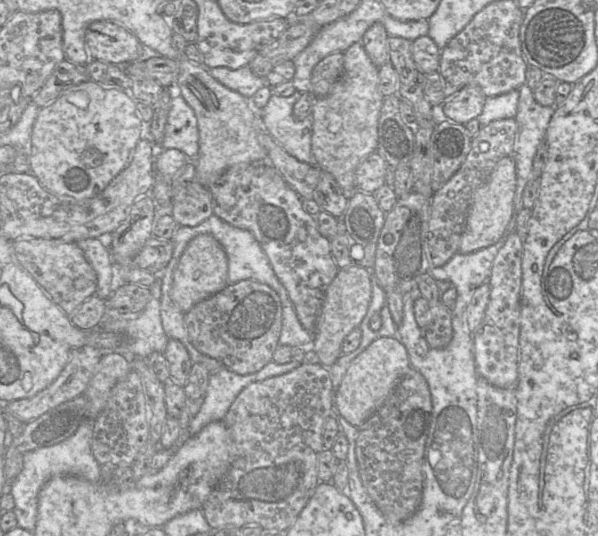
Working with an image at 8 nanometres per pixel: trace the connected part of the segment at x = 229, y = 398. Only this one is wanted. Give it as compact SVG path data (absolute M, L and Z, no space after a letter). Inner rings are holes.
M270 361L266 366L264 366L258 372L247 374L247 375L239 375L235 372L229 370L228 368L223 368L218 372L215 372L210 375L209 385L207 388L207 393L204 399L204 402L197 413L190 422L189 427L186 430L181 430L180 435L174 445L169 449L158 448L158 451L154 455L151 462L151 472L157 472L161 470L169 461L171 456L184 444L184 442L191 436L199 433L206 425L215 421L222 421L228 412L229 408L235 401L236 397L239 393L248 385L254 382L259 382L265 380L270 377L279 376L285 373L288 373L295 368L299 367L301 363L296 361L290 361L286 364L277 364L275 362Z

